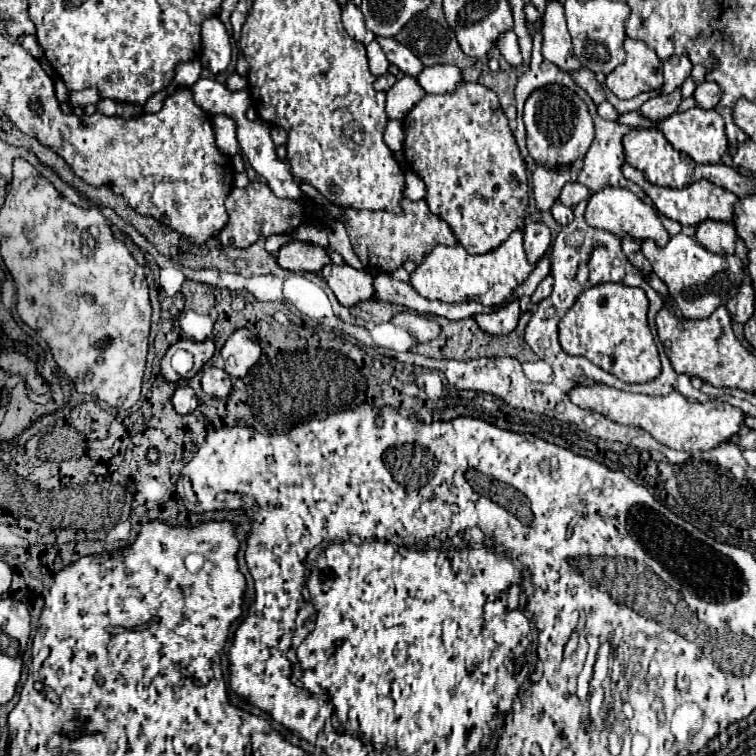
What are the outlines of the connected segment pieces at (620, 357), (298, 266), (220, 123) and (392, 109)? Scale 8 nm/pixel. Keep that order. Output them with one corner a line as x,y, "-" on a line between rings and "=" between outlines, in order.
597,284
587,288
559,324
559,342
567,354
585,356
623,382
643,384
661,374
659,352
647,324
649,300
641,288
=
289,242
279,250
277,262
285,270
305,270
305,272
321,272
331,260
323,246
307,244
307,242
=
217,114
213,116
212,124
215,128
215,138
217,138
219,148
223,148
223,152
227,152
227,156
235,156
239,152
235,120
225,114
=
403,76
397,84
387,92
387,116
395,120
403,120
407,112
425,96
427,92
413,76

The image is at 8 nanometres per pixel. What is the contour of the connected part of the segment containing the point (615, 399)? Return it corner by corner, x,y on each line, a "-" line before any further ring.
595,384
595,386
577,386
571,392
571,400
577,406
603,414
605,418
617,424
639,426
647,430
657,442
673,450
689,450
689,452
711,450
723,442
729,442
731,436
739,434
745,428
743,410
721,400
709,400
705,404
695,400
689,402
679,392
671,392
667,396
643,396
643,394
631,394
603,384

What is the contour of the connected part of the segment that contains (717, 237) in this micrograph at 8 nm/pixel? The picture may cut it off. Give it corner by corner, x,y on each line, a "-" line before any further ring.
705,220
697,226
697,242
715,254
733,254
735,252
735,226
729,222

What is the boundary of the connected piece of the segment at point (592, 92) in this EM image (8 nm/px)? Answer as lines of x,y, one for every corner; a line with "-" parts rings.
579,68
579,70
567,72
567,74
573,78
573,82
575,82
579,88
583,88
583,90
591,96
591,100
593,100
595,104
599,104
599,102
605,100
605,92
603,92
601,84
597,82
595,74
591,74
591,70
587,70
587,68

